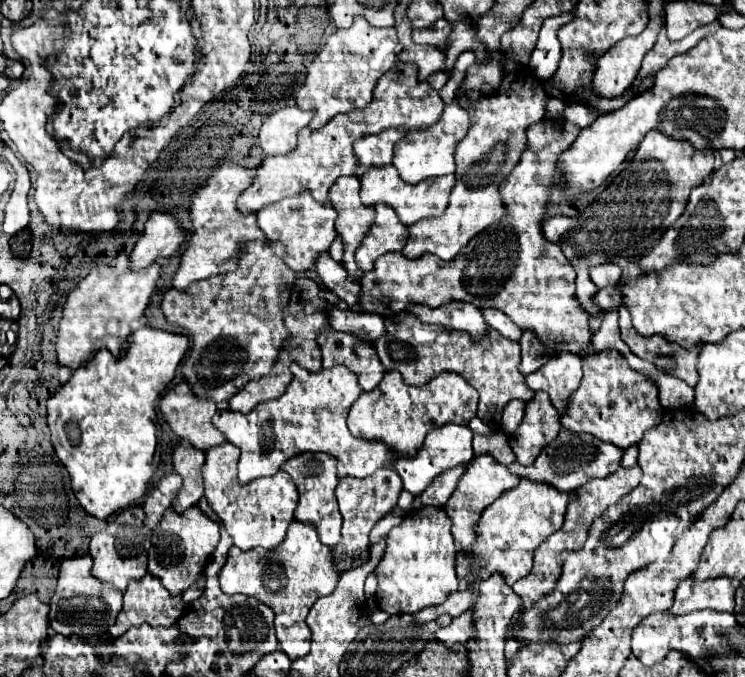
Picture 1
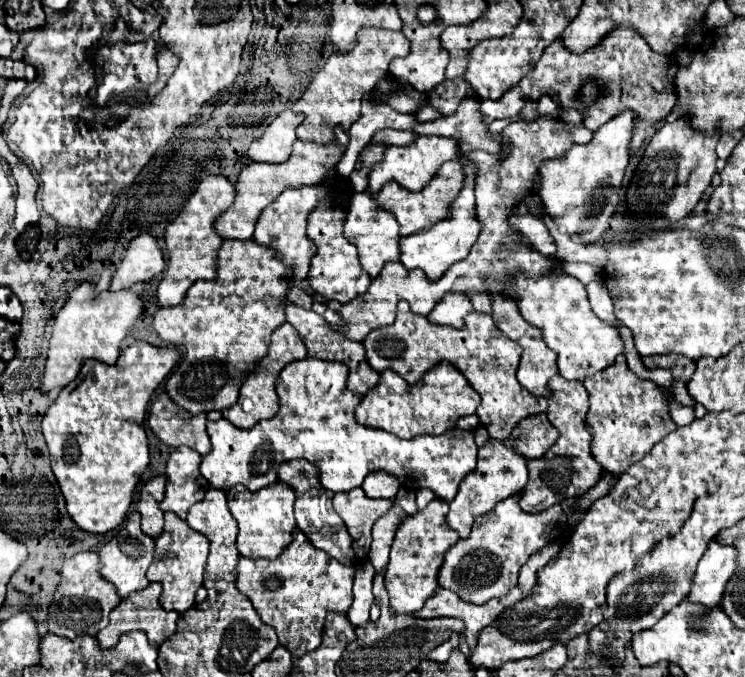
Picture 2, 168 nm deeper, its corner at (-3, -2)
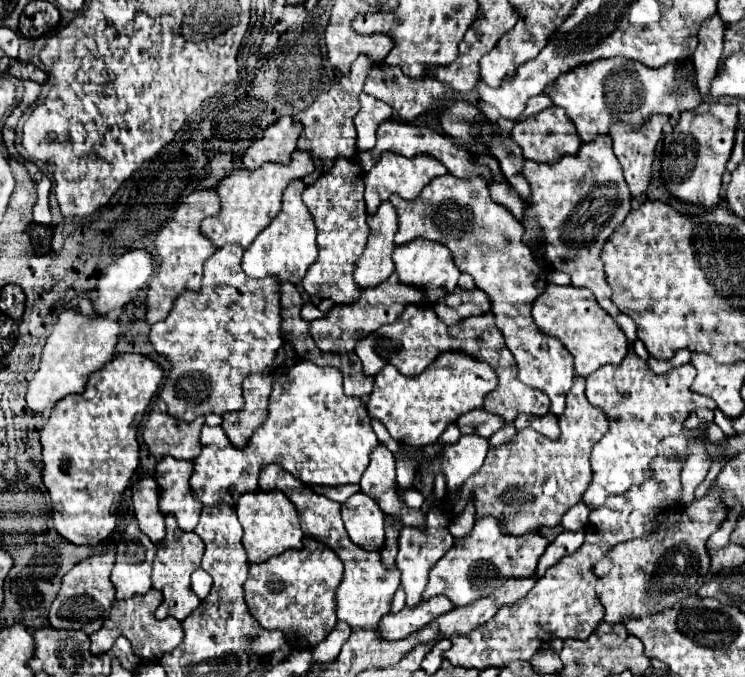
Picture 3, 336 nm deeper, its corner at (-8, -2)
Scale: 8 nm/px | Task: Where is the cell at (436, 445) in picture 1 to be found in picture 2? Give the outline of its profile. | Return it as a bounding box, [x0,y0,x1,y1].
[201,356,477,502]

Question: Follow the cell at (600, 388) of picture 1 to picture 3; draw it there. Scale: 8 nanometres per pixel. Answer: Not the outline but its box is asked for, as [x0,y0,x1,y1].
[582,350,716,508]

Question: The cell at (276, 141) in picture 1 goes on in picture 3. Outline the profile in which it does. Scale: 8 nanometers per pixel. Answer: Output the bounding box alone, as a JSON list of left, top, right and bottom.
[242,116,302,170]

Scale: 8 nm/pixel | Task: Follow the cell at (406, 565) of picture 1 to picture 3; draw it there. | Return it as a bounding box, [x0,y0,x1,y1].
[396,506,454,606]

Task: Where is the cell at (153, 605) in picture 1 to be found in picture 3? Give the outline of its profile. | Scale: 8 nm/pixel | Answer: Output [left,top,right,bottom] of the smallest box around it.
[90,588,184,660]

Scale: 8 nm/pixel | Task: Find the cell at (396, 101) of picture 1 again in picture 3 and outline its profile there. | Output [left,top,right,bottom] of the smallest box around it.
[202,150,314,248]

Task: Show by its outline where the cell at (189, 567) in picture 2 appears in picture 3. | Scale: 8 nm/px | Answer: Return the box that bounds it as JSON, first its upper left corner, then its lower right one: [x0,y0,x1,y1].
[152,516,204,620]

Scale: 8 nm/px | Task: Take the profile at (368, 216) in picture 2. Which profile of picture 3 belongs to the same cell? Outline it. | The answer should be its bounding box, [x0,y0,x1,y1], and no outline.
[354,202,398,288]

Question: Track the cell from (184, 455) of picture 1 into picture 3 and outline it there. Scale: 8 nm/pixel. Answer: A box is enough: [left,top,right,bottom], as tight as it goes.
[154,456,202,532]

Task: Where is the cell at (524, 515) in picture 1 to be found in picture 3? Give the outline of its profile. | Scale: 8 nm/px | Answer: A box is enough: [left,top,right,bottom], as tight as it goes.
[424,516,548,606]

